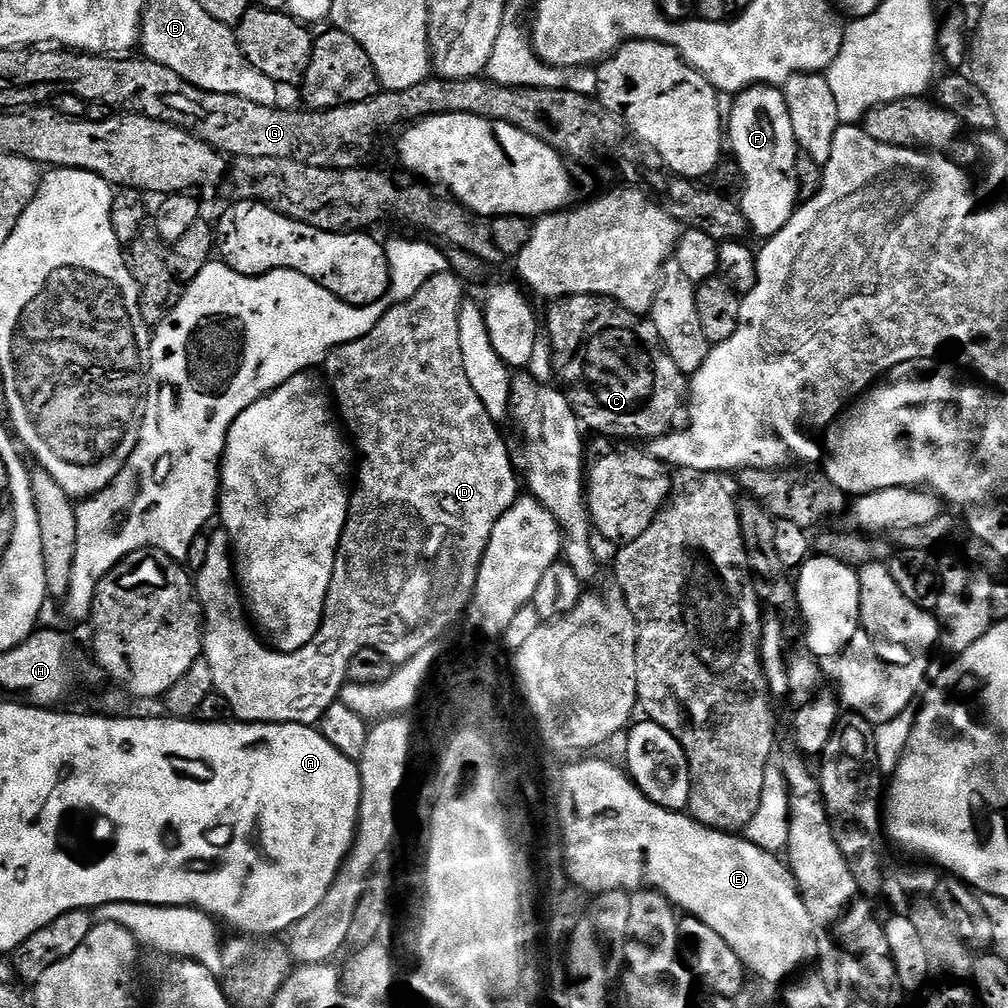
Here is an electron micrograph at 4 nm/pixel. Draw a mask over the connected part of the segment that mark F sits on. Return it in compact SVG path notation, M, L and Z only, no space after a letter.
M754 84L743 92L735 93L732 113L726 116L726 136L730 141L730 152L736 155L736 164L740 167L740 176L744 179L744 189L738 199L738 211L743 223L749 224L760 238L774 235L792 217L798 207L796 200L796 156L798 145L794 138L794 126L790 123L790 112L786 98L779 87L771 84Z

